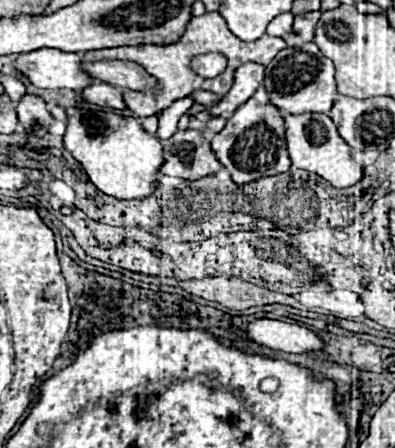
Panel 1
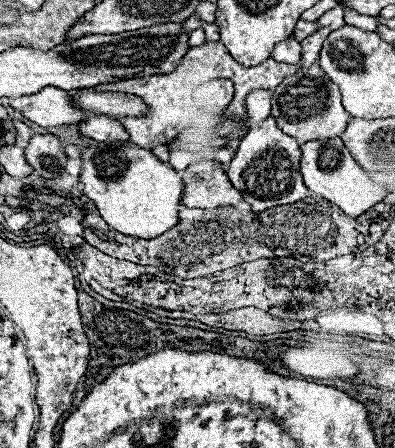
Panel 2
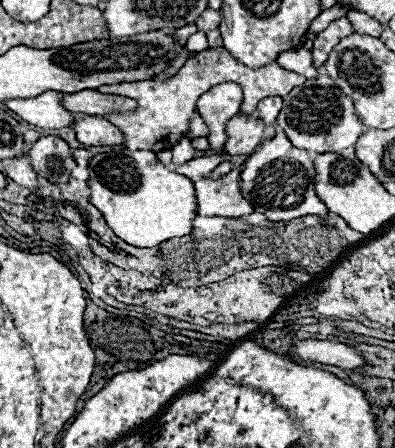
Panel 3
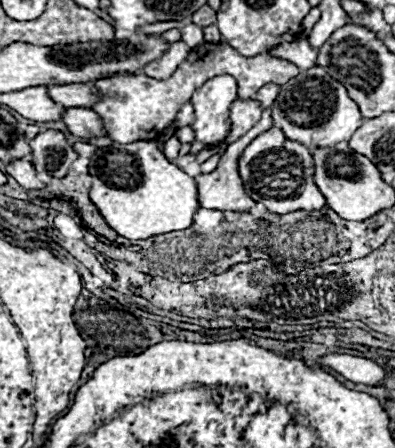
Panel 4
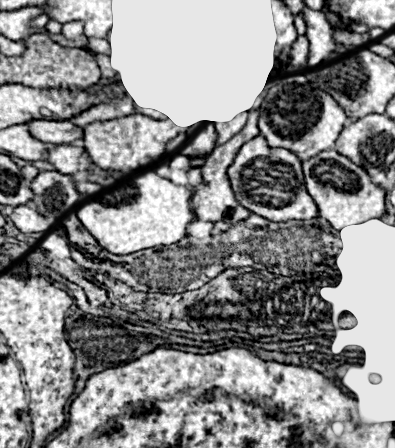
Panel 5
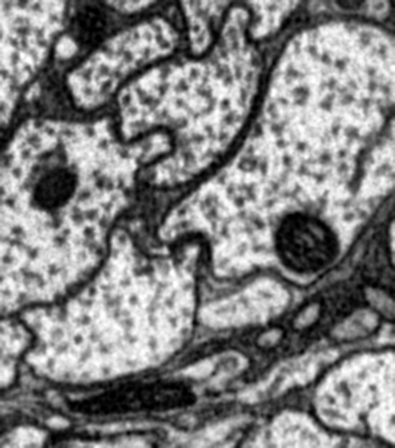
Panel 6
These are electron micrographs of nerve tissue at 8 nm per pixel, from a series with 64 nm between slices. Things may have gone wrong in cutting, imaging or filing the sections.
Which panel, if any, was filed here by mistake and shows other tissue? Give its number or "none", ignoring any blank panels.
6

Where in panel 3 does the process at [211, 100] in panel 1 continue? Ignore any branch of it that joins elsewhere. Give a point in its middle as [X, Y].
[198, 129]

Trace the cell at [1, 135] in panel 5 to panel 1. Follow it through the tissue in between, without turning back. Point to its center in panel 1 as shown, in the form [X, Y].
[49, 71]

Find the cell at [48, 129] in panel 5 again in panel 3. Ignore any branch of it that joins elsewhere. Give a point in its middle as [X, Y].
[89, 101]

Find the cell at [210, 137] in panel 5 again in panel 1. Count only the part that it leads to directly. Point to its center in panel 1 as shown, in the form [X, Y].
[207, 66]

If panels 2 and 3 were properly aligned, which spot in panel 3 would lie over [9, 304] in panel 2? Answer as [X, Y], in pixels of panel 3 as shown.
[17, 315]

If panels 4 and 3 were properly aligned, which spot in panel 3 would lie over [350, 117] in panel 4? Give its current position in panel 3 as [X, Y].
[357, 127]

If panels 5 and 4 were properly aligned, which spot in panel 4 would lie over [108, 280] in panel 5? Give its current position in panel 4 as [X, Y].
[118, 264]

